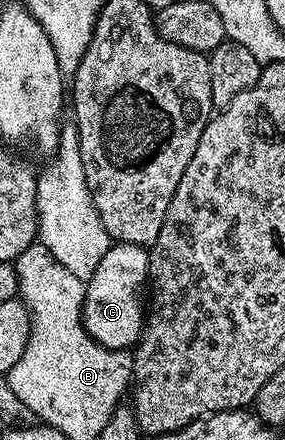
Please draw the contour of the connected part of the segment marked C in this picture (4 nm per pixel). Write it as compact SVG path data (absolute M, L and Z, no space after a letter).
M114 243L86 283L83 327L94 341L110 350L133 348L142 335L149 280L149 252L140 246Z

